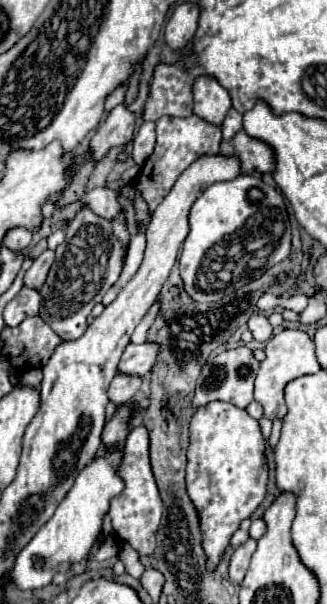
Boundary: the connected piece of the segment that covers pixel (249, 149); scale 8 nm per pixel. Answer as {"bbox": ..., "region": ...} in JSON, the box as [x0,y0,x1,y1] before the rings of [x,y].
{"bbox":[220,130,276,174],"region":[[[240,130],[234,140],[222,142],[220,144],[222,154],[236,154],[242,160],[242,172],[252,174],[252,172],[274,172],[276,160],[274,160],[274,150],[266,142],[248,136],[244,130]]]}

